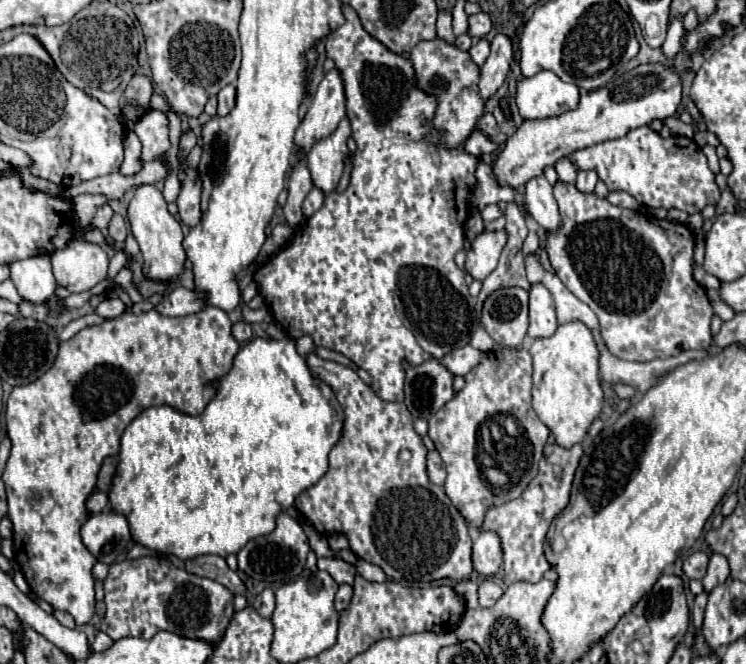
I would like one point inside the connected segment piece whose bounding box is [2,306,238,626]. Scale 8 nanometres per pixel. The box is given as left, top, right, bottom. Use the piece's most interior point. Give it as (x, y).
(62, 426)

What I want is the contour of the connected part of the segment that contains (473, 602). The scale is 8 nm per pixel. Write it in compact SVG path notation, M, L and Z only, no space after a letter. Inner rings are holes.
M462 580L458 584L452 586L462 598L464 598L464 604L468 608L476 608L478 606L478 584L472 582L472 580Z

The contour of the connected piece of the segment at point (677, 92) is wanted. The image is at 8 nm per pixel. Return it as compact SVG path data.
M654 62L640 64L626 74L612 80L594 92L584 92L580 106L576 110L564 112L556 118L546 120L526 120L494 162L494 174L502 186L522 186L528 180L540 176L544 168L554 166L560 158L574 150L588 148L606 140L616 140L626 132L650 124L654 118L666 120L676 114L682 100L682 78L670 66Z

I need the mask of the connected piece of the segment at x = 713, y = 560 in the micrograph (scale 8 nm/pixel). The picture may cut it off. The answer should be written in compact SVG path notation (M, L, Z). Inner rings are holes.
M710 554L708 574L702 578L704 592L706 592L706 594L710 594L710 590L712 590L712 588L716 588L718 584L724 584L728 576L730 576L728 560L726 560L722 554Z

